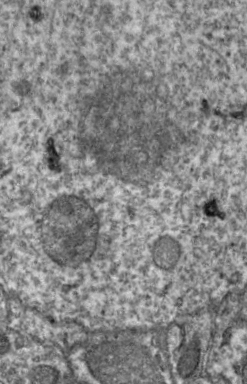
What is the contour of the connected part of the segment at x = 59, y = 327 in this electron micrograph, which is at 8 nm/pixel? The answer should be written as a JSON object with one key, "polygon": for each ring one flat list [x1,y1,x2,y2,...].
{"polygon":[[26,307,20,329,37,340,47,345,57,345,65,354,77,344,83,344,88,339,88,331,79,323,74,321,56,322,43,315,39,311]]}

